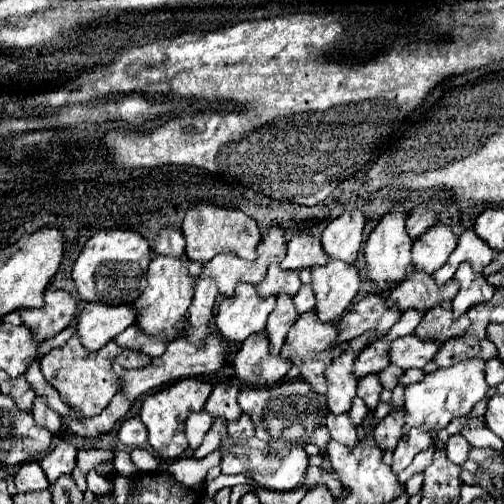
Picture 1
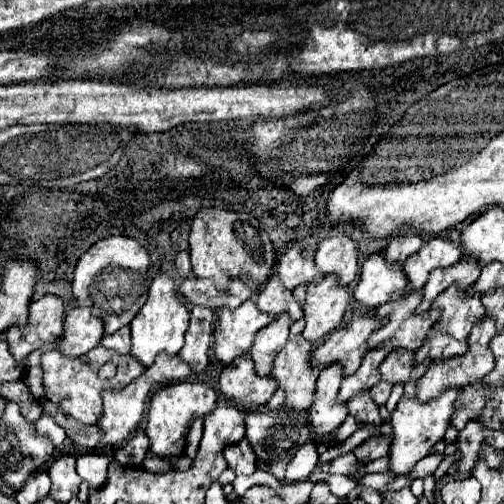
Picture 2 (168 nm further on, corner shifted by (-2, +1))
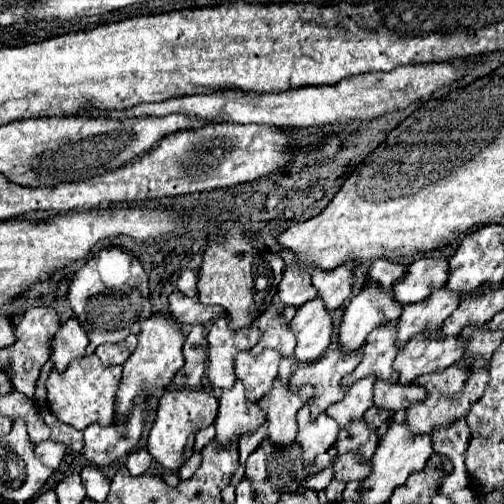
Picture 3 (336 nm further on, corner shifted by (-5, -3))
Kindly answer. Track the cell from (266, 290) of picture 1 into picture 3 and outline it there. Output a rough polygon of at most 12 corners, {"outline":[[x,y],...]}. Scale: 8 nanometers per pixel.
{"outline":[[271,303],[255,321],[263,337],[255,353],[273,347],[293,355],[295,335],[283,323],[283,305]]}

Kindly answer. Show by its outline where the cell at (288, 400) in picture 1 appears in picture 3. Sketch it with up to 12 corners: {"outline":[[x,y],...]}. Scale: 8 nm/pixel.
{"outline":[[263,441],[245,475],[261,503],[307,479],[299,443]]}

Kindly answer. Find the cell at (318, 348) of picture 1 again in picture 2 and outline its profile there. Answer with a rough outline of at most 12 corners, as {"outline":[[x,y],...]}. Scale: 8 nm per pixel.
{"outline":[[298,335],[276,355],[270,377],[284,407],[312,405],[320,367],[312,343]]}

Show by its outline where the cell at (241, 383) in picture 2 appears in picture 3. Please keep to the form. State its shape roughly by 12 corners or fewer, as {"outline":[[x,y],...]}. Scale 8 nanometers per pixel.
{"outline":[[237,379],[219,397],[217,441],[255,431],[265,409]]}

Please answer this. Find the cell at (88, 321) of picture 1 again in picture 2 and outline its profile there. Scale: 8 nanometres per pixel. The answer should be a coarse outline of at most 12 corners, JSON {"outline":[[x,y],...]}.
{"outline":[[88,307],[68,311],[60,353],[80,357],[104,337]]}

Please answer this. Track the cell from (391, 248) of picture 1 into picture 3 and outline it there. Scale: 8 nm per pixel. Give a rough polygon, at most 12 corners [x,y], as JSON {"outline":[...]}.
{"outline":[[369,281],[345,309],[339,343],[353,351],[403,307]]}

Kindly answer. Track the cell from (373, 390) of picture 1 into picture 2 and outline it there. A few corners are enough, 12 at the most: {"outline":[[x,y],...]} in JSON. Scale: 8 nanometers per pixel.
{"outline":[[368,391],[346,403],[358,425],[382,425]]}

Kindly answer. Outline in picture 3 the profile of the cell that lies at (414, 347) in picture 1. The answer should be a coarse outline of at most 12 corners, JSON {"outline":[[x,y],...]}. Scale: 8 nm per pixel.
{"outline":[[375,381],[375,405],[399,411],[427,397],[417,383]]}

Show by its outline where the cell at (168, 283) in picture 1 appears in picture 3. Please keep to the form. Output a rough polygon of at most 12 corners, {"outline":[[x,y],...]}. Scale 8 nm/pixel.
{"outline":[[167,313],[141,323],[117,391],[121,425],[135,395],[165,389],[185,335]]}

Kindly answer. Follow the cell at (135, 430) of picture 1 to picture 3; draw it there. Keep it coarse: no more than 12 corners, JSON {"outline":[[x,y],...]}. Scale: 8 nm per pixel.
{"outline":[[147,449],[133,451],[125,467],[131,475],[149,471],[153,459]]}

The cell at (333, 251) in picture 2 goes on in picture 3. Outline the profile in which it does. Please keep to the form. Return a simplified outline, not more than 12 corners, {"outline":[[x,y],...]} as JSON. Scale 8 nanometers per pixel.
{"outline":[[345,265],[313,269],[313,287],[329,311],[351,295],[353,273]]}

